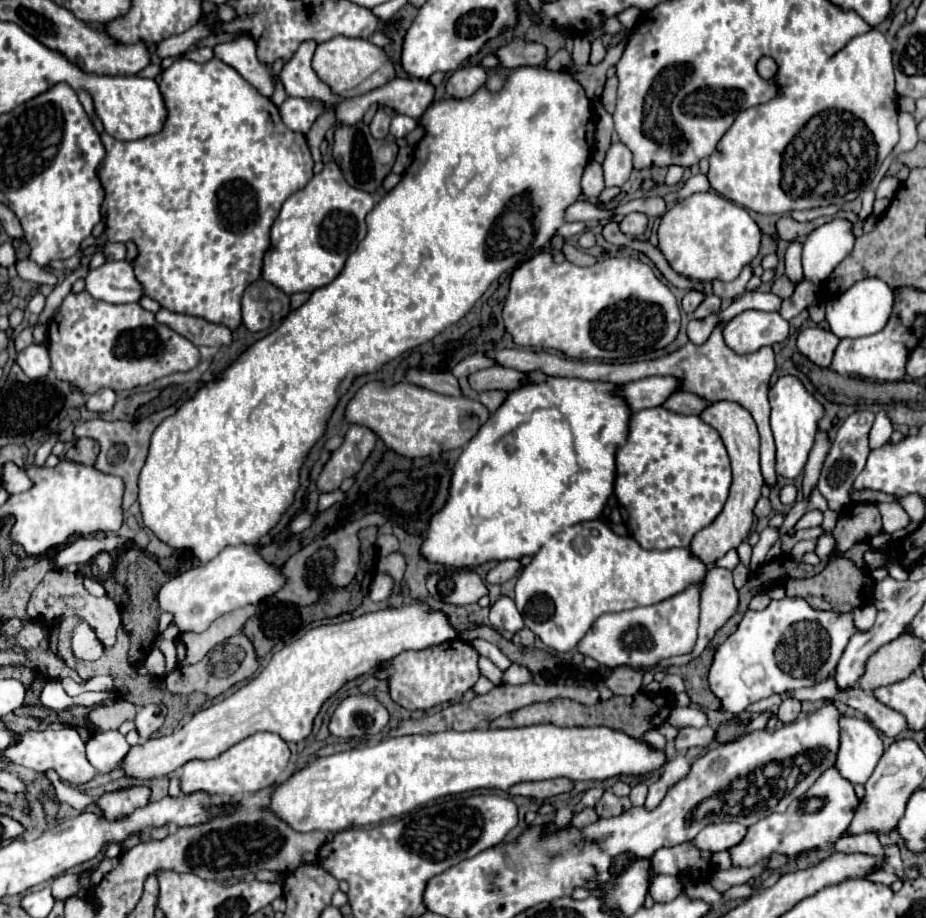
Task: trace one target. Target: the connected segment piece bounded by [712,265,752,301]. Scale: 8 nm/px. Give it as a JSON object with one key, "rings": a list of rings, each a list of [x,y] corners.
{"rings":[[[746,265],[742,269],[742,273],[734,281],[728,281],[728,283],[724,283],[724,281],[712,281],[714,295],[718,295],[720,299],[726,299],[726,301],[732,301],[732,299],[736,299],[736,297],[746,293],[746,283],[748,283],[750,277],[752,277],[752,267]]]}

